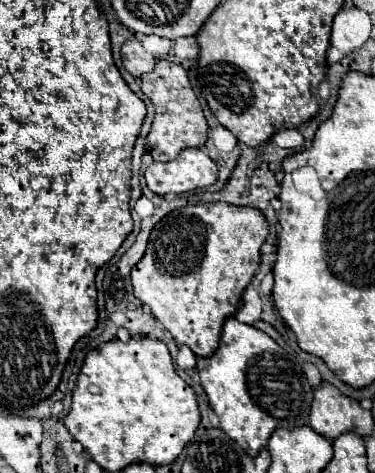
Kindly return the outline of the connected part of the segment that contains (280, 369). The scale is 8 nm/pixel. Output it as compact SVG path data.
M230 317L224 325L218 351L212 357L200 357L196 369L210 407L220 419L220 429L250 457L256 457L266 447L274 429L296 429L308 423L312 387L304 371L274 339L252 325Z

